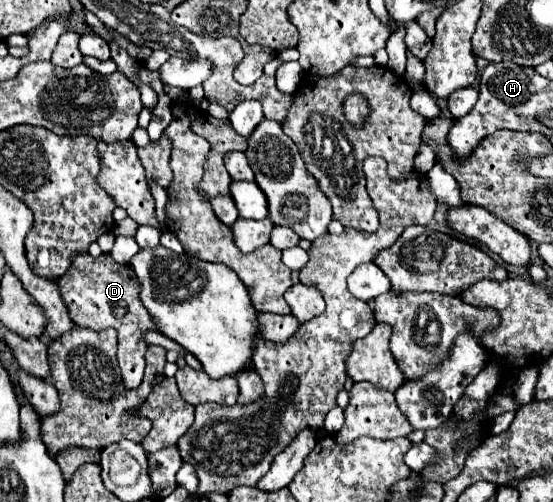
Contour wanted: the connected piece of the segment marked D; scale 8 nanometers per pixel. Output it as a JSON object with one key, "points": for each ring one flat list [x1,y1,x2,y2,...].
{"points":[[89,253,75,255,69,271,59,279,59,289,63,295,65,305,69,307,69,315,73,321,77,321,79,327,87,327,94,331,102,331,107,327,117,329,119,333,119,349,125,351,121,357,131,359,133,363,121,363,121,377,123,385,127,389,137,389,143,379,145,369,145,349,147,343,141,339,141,335,147,329,153,329,153,321,149,319,149,313,145,307,141,307,139,301,139,283,133,275,133,269,129,265,119,265,111,259,111,255,103,253,99,257,91,257]]}

